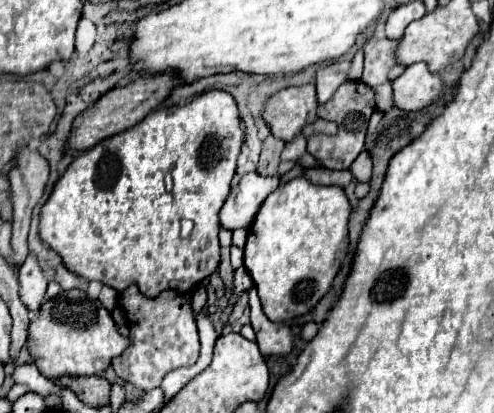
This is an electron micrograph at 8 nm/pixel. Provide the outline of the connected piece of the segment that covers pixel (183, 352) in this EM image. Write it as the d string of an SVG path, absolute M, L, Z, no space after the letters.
M129 285L129 289L117 293L117 305L123 311L129 327L129 347L125 349L125 353L111 361L117 377L147 392L159 387L169 371L195 365L199 357L199 335L195 313L185 293L165 291L159 297L149 299L139 293L137 285Z

